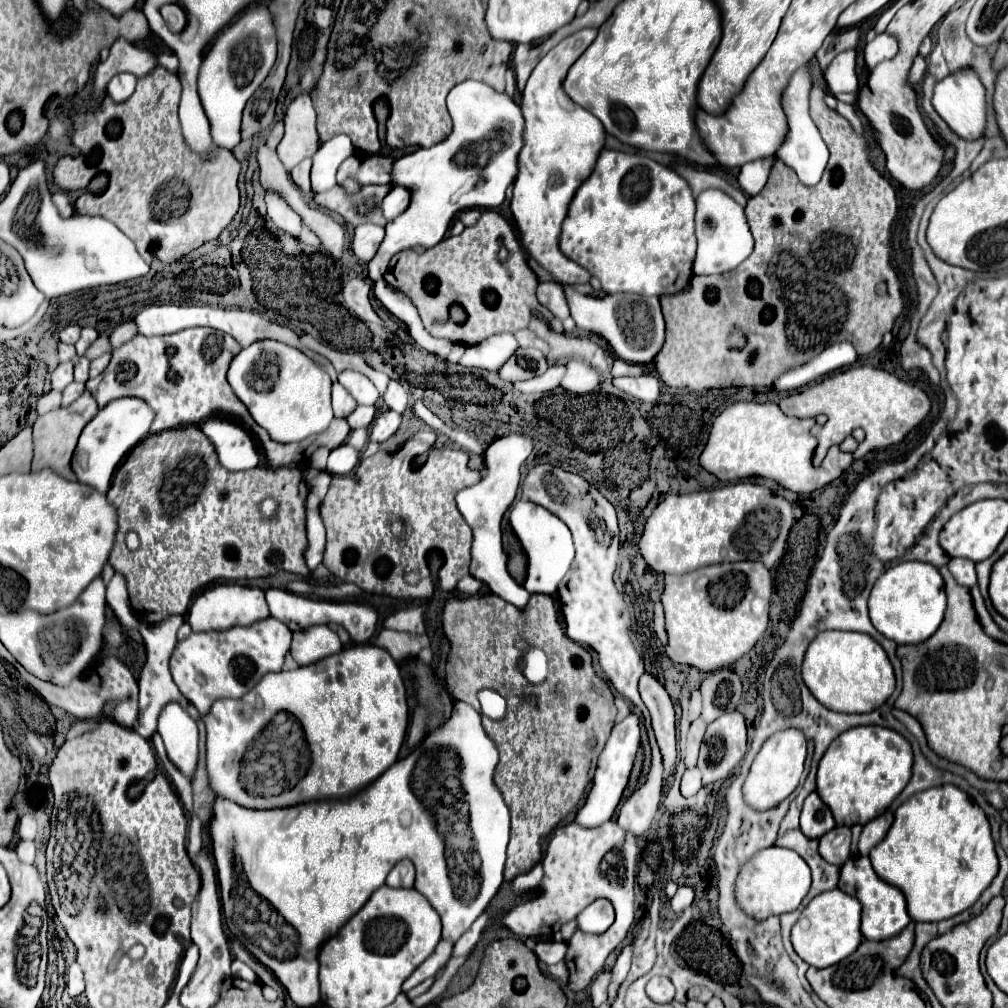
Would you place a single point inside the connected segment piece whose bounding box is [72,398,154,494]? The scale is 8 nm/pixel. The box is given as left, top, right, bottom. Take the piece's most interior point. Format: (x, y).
(116, 430)

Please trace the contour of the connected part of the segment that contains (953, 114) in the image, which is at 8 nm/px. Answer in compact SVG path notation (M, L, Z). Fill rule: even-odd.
M966 68L962 72L950 74L944 80L936 82L932 106L936 114L948 124L948 128L958 134L964 140L978 140L984 134L986 126L986 98L984 98L984 86L978 80L976 72Z

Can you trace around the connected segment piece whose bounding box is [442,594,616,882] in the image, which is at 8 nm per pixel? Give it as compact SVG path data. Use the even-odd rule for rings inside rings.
M478 594L468 598L452 596L444 606L442 628L446 628L446 636L450 640L450 654L446 662L446 686L450 696L454 700L470 704L476 712L480 712L480 702L476 694L484 688L496 690L508 702L504 720L490 720L482 712L480 716L484 732L488 732L488 736L494 740L500 754L498 766L494 770L494 784L502 792L502 798L512 814L508 860L504 868L504 880L512 882L516 876L532 870L542 860L542 838L546 838L560 824L560 820L564 820L580 802L588 782L594 776L596 760L614 726L614 696L610 686L596 676L590 652L580 644L568 640L568 636L564 634L554 600L550 596L534 594L530 598L528 610L524 612L496 594ZM516 640L524 640L526 646L542 648L546 652L548 676L542 684L532 684L522 674L520 658L524 656L524 650L516 648ZM558 684L562 686L562 694L554 694L554 688Z

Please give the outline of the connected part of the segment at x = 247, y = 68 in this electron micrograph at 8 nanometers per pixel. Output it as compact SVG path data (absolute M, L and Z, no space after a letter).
M256 4L246 8L236 22L232 22L206 52L200 74L198 74L198 94L212 128L212 140L222 148L234 148L240 142L240 122L242 110L254 90L266 80L270 68L276 60L276 32L272 24L272 14L266 4Z

